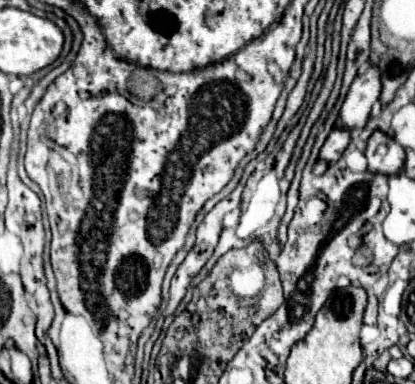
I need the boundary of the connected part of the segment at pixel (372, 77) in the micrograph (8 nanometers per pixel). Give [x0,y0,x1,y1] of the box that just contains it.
[340,66,380,130]

